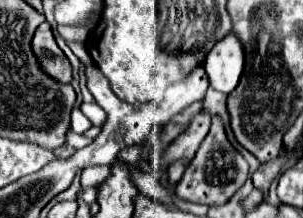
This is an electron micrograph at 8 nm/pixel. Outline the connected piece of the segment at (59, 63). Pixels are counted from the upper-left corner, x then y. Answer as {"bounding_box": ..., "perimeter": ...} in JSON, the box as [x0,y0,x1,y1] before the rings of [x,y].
{"bounding_box":[31,22,73,84],"perimeter":[[[43,22],[37,28],[31,48],[45,74],[49,74],[53,80],[57,80],[61,84],[71,84],[71,78],[73,78],[71,64],[69,64],[67,56],[63,54],[63,50],[57,46],[49,22]]]}

